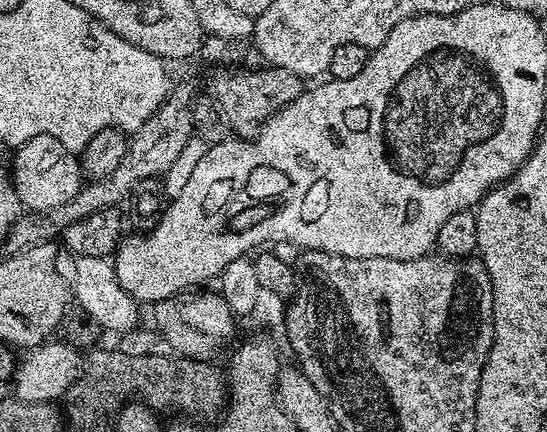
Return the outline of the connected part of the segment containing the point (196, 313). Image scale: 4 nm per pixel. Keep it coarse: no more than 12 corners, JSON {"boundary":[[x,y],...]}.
{"boundary":[[181,294],[155,305],[173,353],[211,361],[232,336],[220,294]]}

